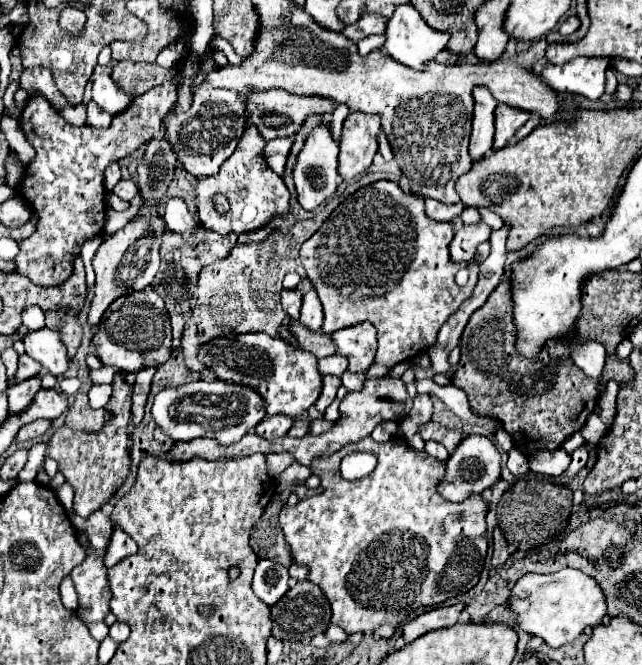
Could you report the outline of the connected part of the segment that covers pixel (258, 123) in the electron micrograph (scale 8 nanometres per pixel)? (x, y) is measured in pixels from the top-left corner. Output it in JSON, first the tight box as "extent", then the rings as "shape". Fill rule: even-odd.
{"extent":[246,88,334,140],"shape":[[[274,88],[268,92],[250,92],[250,100],[246,104],[246,124],[254,124],[262,132],[264,140],[274,140],[274,138],[292,136],[306,116],[330,114],[330,112],[334,112],[332,100],[324,100],[318,96],[294,96],[286,90]]]}

